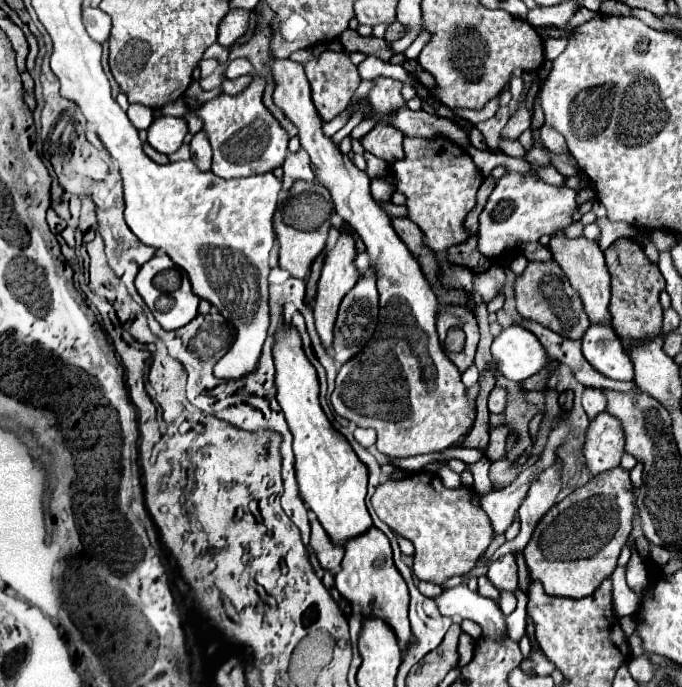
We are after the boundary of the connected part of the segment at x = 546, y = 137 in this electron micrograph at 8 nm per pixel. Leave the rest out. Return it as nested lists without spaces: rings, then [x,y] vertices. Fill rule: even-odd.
[[[543,124],[543,128],[541,128],[541,140],[553,154],[567,154],[569,152],[565,138],[547,124]]]

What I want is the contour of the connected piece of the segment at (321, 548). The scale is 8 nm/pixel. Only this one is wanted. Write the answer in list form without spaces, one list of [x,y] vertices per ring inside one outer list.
[[[311,514],[311,548],[321,564],[321,568],[335,572],[341,566],[343,560],[343,550],[337,546],[331,546],[331,540],[327,534],[323,534],[323,526],[319,526],[319,520]]]

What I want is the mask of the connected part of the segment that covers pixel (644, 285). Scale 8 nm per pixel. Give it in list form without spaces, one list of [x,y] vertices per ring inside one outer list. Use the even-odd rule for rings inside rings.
[[[619,238],[605,250],[605,262],[611,274],[611,302],[609,314],[615,334],[619,336],[625,352],[631,348],[627,342],[645,342],[653,340],[661,334],[663,308],[659,304],[659,292],[665,288],[665,280],[657,268],[657,264],[647,262],[643,248],[631,238]]]

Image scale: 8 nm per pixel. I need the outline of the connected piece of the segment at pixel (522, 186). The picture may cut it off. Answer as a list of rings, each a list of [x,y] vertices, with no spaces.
[[[507,172],[491,192],[481,216],[479,216],[479,252],[487,258],[499,258],[507,248],[519,248],[523,242],[535,242],[543,234],[567,228],[575,204],[577,192],[567,186],[551,186],[535,176]]]

